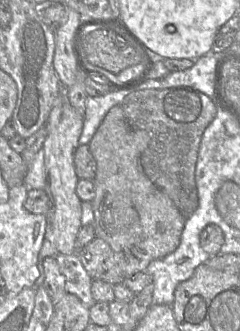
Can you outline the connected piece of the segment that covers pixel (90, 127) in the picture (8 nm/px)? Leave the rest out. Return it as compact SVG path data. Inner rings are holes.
M110 90L102 96L87 97L80 145L89 145L108 111L115 105L121 105L130 92L131 90Z

